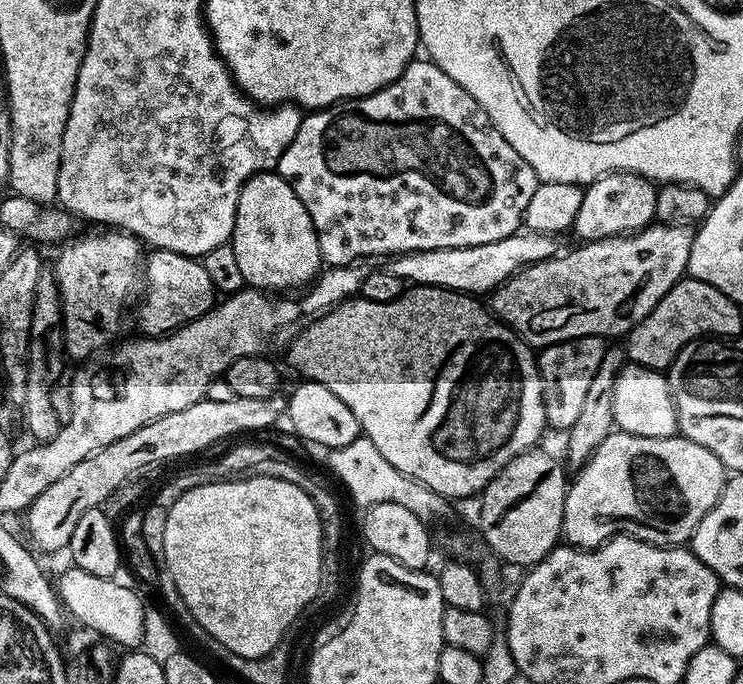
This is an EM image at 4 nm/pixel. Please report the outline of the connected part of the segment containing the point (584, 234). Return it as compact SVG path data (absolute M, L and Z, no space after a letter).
M607 172L599 176L592 184L584 188L582 206L578 206L578 218L574 225L574 232L581 237L581 241L610 239L612 236L626 236L629 233L640 232L656 220L657 185L644 176L635 172Z

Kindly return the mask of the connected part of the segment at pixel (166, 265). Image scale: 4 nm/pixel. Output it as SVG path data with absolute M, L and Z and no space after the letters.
M165 248L149 251L142 268L142 296L140 328L144 334L167 334L205 316L217 303L216 284L199 259L183 256Z

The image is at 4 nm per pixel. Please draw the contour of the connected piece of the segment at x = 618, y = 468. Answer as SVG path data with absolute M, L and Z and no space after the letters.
M614 430L575 476L576 481L573 479L568 486L562 518L562 536L571 547L596 548L623 532L647 544L684 546L691 541L698 522L706 518L724 492L726 469L705 446L680 434L666 438L642 438Z

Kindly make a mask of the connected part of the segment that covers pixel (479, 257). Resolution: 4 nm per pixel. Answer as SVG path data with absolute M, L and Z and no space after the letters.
M521 230L513 236L498 238L498 242L486 242L482 246L405 252L403 256L391 257L390 271L412 286L447 288L450 292L465 294L491 294L516 272L557 255L556 240L555 235L546 232Z

